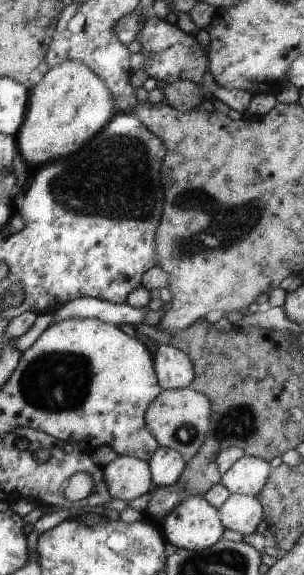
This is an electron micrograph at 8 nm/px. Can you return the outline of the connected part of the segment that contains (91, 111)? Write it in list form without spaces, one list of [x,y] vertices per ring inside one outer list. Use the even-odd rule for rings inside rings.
[[[64,60],[52,66],[40,79],[31,84],[29,108],[24,125],[16,135],[22,165],[28,172],[32,166],[72,156],[80,152],[113,120],[116,98],[110,86],[90,66],[78,60]]]

